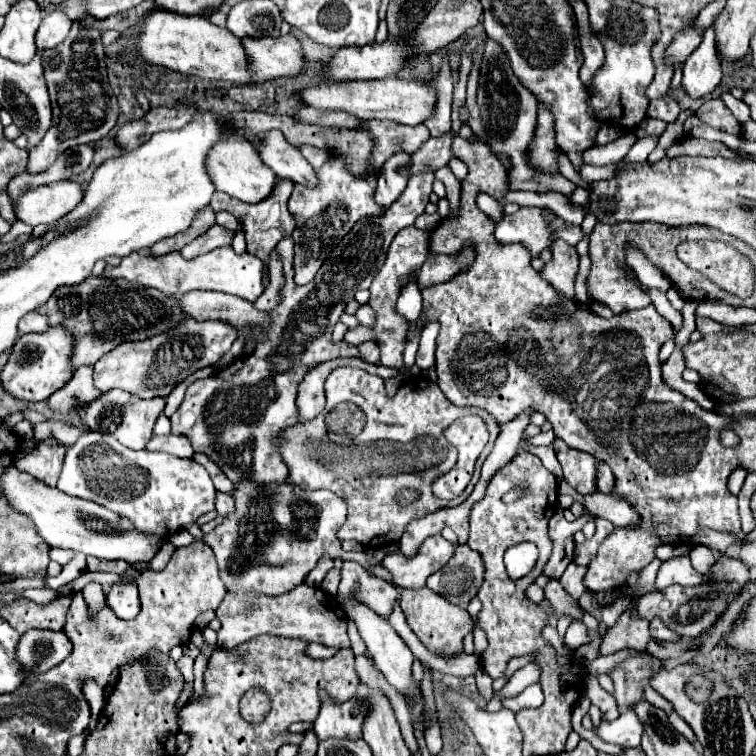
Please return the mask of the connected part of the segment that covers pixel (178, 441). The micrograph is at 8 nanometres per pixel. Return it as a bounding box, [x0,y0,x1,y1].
[146,434,196,458]

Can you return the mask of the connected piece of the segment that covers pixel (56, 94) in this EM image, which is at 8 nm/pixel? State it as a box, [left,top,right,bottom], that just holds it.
[28,16,118,174]

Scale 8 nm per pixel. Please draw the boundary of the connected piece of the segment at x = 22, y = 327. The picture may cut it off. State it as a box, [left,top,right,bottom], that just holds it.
[18,312,50,334]

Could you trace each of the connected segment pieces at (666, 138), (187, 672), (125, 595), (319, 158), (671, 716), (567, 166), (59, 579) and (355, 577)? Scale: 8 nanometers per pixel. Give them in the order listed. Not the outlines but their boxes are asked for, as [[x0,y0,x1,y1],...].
[[658,112,692,150],[176,656,194,706],[106,584,140,620],[300,146,326,170],[668,712,698,746],[558,149,590,191],[46,554,86,588],[338,562,400,618]]

